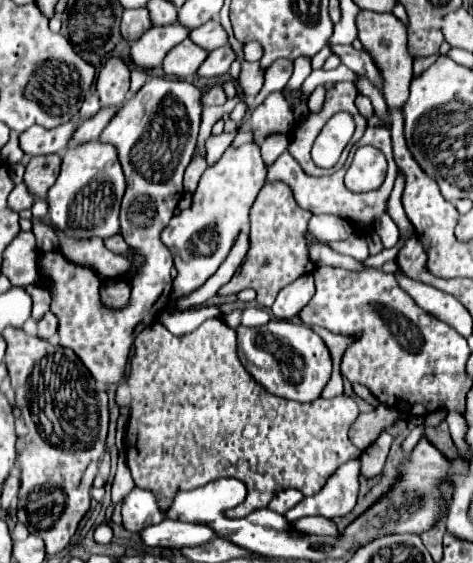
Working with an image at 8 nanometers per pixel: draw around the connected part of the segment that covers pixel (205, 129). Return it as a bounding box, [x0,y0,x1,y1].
[194,97,238,157]

